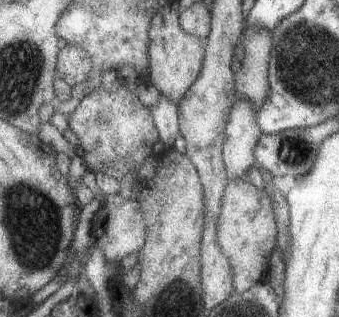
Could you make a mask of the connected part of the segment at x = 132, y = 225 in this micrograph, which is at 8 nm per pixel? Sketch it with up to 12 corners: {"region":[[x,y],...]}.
{"region":[[105,194],[90,233],[108,262],[146,241],[137,200]]}

